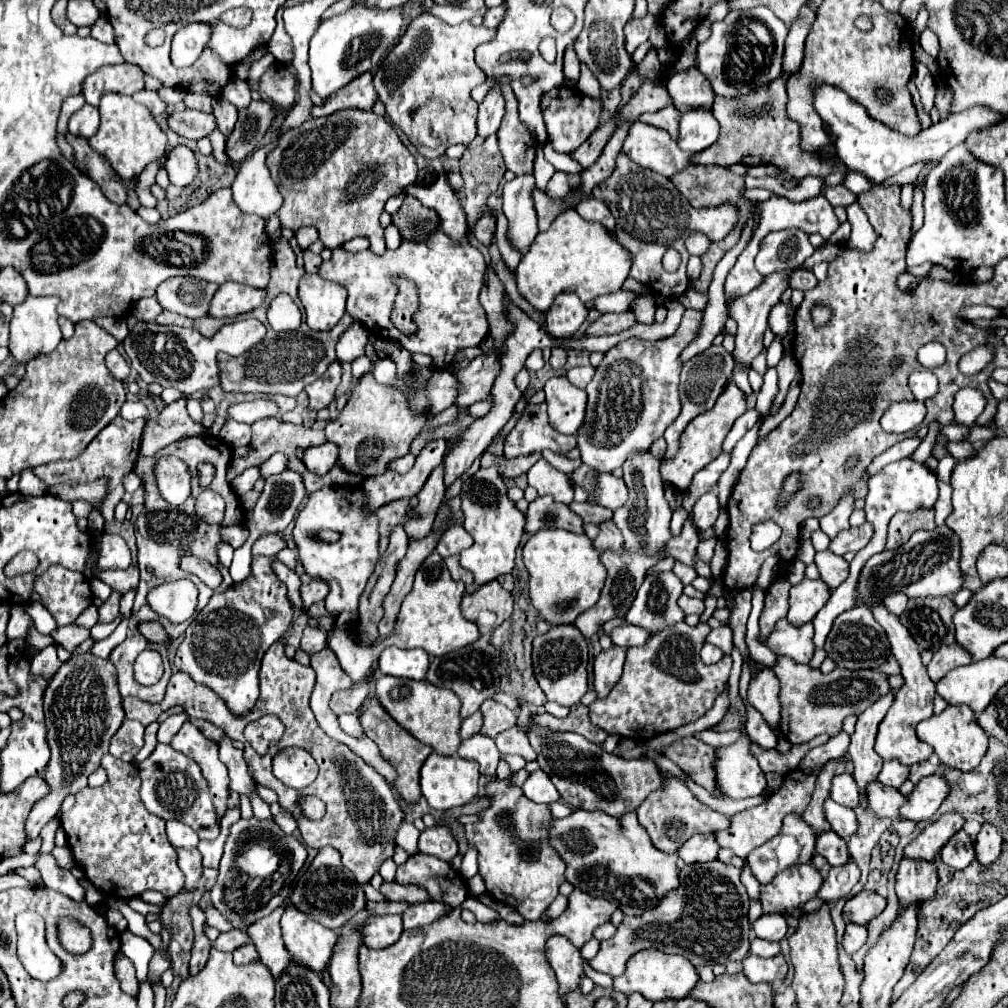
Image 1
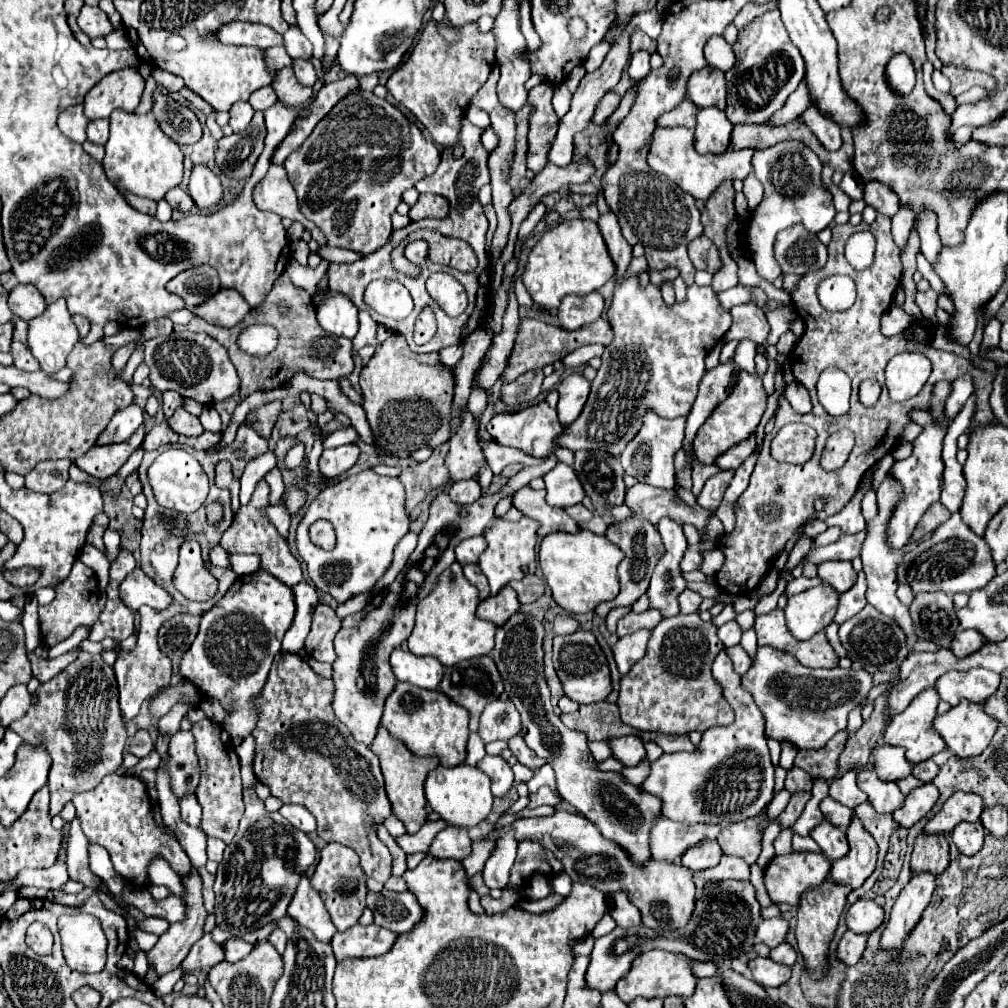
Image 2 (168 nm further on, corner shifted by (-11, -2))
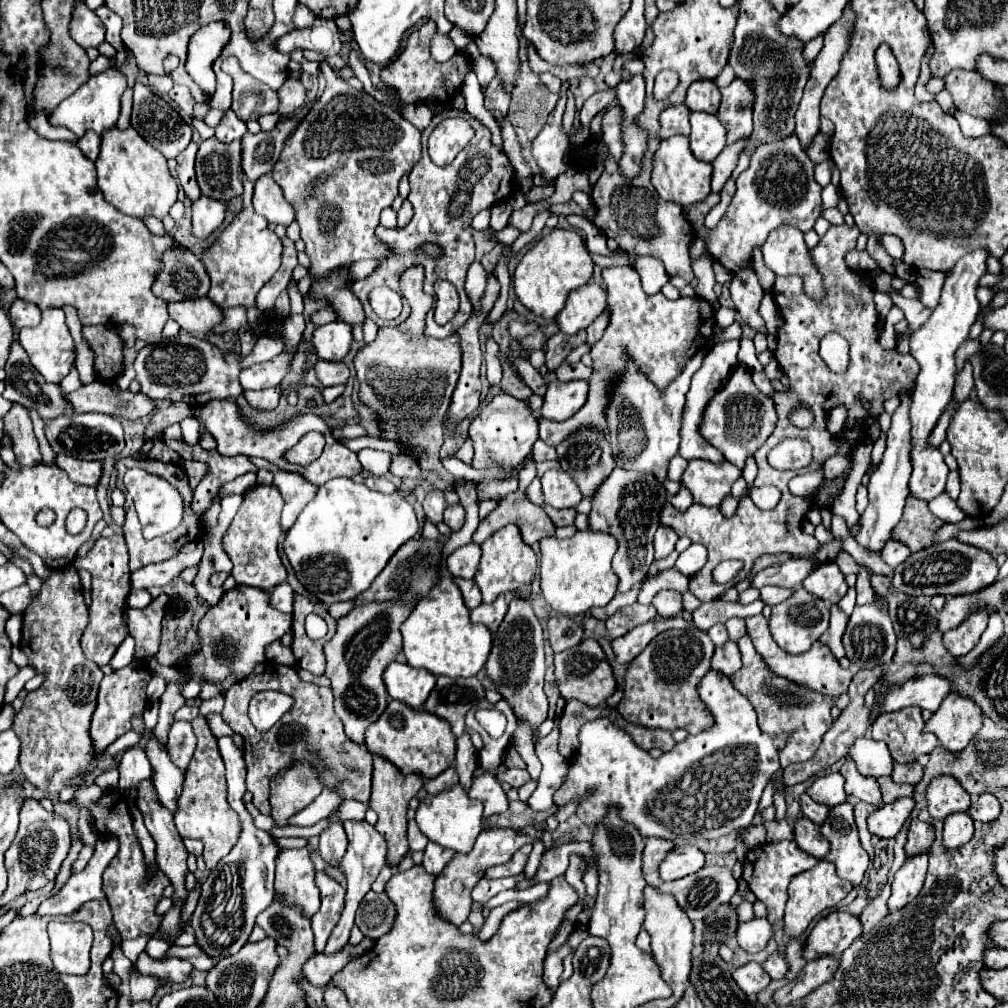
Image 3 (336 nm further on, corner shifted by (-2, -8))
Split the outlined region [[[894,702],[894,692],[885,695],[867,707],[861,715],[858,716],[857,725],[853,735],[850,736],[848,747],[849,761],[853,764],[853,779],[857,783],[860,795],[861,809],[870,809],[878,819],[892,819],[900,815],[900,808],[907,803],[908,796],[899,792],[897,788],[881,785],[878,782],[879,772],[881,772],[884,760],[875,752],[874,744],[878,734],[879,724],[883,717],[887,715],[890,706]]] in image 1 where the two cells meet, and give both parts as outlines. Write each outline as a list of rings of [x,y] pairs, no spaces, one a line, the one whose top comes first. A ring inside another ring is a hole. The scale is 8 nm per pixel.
[[[894,692],[885,695],[867,707],[858,716],[848,747],[849,761],[853,764],[853,779],[857,783],[861,809],[868,809],[868,786],[878,782],[884,760],[875,752],[874,744],[879,724],[894,702]]]
[[[881,782],[868,786],[868,809],[872,810],[878,819],[897,818],[907,799],[908,796],[899,792],[897,788],[881,785]]]

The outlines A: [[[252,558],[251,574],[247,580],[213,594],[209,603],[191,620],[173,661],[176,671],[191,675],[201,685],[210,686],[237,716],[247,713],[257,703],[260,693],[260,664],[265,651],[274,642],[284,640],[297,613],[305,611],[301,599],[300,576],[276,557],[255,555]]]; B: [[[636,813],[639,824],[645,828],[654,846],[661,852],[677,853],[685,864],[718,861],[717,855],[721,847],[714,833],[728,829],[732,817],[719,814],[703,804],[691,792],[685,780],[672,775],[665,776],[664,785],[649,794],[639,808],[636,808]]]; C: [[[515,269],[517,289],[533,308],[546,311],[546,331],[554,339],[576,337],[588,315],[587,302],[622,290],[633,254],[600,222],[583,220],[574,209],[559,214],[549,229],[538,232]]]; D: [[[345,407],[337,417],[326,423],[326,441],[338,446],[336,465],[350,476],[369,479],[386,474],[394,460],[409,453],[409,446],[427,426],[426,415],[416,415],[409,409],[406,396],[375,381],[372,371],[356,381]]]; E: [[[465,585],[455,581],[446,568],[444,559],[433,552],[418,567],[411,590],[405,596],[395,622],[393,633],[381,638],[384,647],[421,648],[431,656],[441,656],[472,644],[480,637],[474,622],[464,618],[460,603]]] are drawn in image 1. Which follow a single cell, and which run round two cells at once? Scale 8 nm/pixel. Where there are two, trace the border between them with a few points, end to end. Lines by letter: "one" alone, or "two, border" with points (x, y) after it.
A: two, border (276, 559), (272, 563), (272, 569), (285, 587), (289, 604), (297, 612)
B: two, border (713, 833), (703, 832), (694, 834), (677, 852)
C: two, border (584, 304), (572, 292), (562, 292), (554, 298), (553, 302), (545, 310)
D: one
E: one

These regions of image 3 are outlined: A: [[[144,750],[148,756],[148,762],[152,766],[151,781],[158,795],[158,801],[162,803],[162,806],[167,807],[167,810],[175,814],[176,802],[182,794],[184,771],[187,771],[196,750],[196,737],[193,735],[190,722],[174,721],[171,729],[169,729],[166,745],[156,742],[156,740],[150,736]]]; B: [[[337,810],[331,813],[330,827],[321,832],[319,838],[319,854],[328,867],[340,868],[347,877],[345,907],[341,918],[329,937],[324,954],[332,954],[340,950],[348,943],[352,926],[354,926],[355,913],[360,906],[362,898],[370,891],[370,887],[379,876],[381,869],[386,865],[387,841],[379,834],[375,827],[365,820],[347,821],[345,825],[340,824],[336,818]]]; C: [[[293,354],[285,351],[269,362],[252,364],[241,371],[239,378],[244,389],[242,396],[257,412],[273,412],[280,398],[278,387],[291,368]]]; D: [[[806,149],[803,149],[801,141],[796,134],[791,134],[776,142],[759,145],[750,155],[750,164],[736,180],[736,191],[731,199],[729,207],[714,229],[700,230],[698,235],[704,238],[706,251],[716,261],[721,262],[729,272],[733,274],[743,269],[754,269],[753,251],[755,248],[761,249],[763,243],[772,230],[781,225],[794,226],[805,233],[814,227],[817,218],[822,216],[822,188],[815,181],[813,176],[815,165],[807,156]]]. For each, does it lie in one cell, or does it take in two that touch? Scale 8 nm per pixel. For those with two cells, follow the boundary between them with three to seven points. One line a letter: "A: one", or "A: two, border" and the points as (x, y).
A: two, border (166, 745), (165, 748), (170, 759), (183, 771)
B: two, border (344, 825), (347, 848), (339, 863), (340, 867)
C: two, border (277, 387), (271, 386), (260, 390), (244, 389)
D: one

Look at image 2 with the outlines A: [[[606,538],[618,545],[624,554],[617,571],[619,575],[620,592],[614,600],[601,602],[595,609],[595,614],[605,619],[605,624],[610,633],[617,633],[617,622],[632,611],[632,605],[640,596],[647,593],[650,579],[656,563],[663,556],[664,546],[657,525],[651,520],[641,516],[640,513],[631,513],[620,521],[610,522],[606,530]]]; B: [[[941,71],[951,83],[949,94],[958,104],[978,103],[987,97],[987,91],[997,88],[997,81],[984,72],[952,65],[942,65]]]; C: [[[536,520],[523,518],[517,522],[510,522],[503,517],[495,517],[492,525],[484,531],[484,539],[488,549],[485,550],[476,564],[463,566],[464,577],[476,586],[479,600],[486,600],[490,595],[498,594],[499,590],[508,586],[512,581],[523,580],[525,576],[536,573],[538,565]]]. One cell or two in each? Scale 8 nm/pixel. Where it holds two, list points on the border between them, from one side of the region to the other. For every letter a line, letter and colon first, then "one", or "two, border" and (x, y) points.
A: two, border (631, 605), (615, 606), (605, 616), (605, 619)
B: two, border (986, 91), (981, 85), (974, 84), (955, 97)
C: two, border (477, 563), (487, 581), (491, 594)

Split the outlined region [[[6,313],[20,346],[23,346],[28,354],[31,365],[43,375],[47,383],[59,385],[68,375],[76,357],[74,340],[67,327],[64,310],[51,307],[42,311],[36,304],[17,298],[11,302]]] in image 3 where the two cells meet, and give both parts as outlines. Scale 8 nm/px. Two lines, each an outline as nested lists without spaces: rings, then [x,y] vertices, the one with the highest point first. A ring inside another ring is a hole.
[[[21,298],[13,300],[6,313],[15,332],[25,327],[38,326],[42,318],[42,310],[36,304],[23,301]]]
[[[47,308],[42,311],[41,322],[38,326],[25,327],[16,332],[20,346],[23,346],[31,365],[43,375],[47,383],[59,385],[68,375],[69,369],[75,361],[76,353],[74,340],[67,327],[66,317],[62,308]]]

